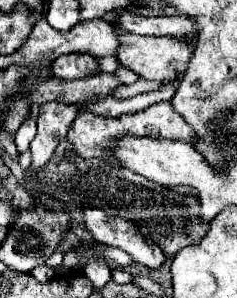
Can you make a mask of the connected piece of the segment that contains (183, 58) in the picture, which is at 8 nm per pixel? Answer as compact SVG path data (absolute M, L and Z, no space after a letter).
M116 27L120 33L120 47L116 51L116 57L120 59L120 65L132 69L136 75L144 77L144 79L156 79L156 81L174 81L176 75L182 79L186 75L186 67L192 59L192 53L196 49L196 39L192 39L192 43L184 43L184 39L170 39L170 37L140 37L140 35L132 35L132 33L124 33L124 29Z

